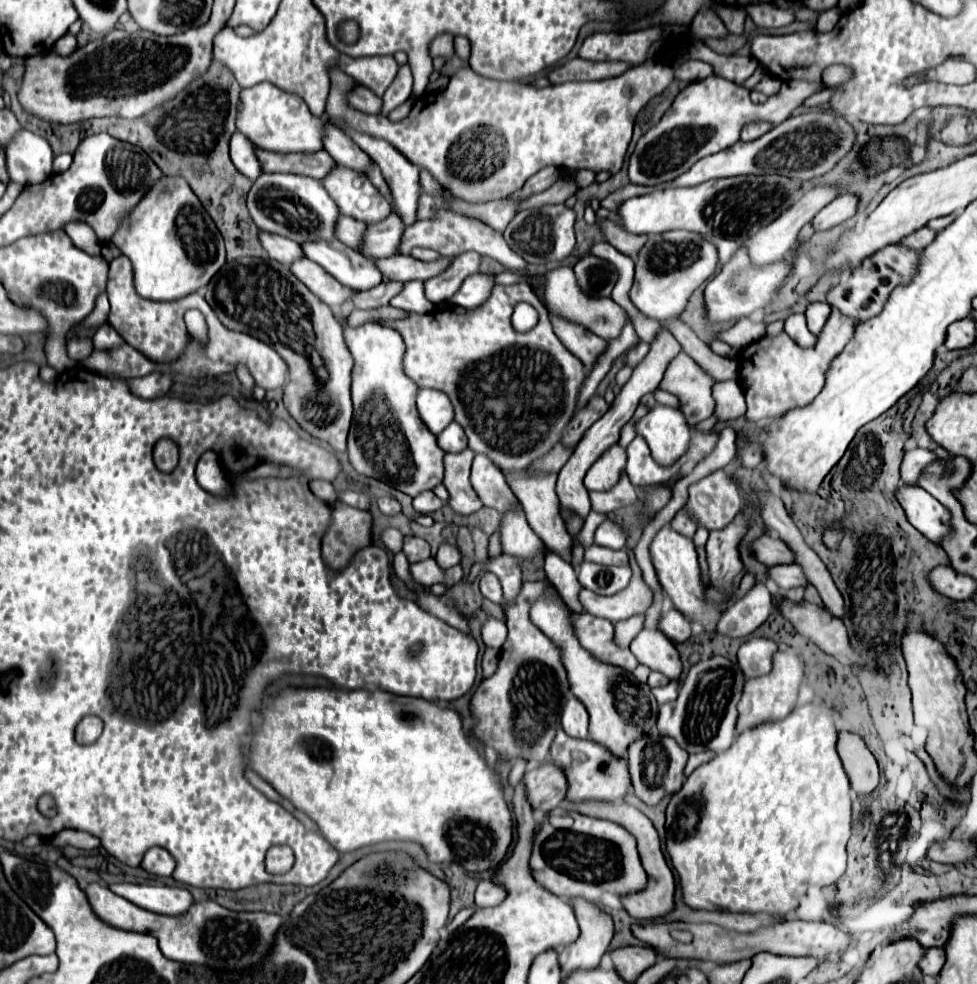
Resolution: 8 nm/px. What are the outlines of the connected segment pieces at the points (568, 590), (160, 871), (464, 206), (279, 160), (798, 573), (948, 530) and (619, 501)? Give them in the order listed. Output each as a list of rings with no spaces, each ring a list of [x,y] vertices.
[[[550,552],[546,554],[546,560],[544,560],[544,572],[546,572],[546,578],[552,582],[552,586],[556,586],[560,598],[564,598],[564,604],[576,614],[584,612],[580,602],[576,602],[576,594],[580,592],[582,586],[576,580],[574,568],[568,562],[564,562],[558,554]]]
[[[154,846],[154,848],[150,848],[150,850],[144,854],[144,860],[142,860],[140,866],[142,866],[146,872],[156,874],[156,876],[172,876],[176,862],[174,862],[172,854],[170,854],[166,848]]]
[[[455,200],[452,202],[452,210],[470,218],[478,218],[488,224],[496,231],[504,232],[510,220],[516,216],[522,200],[492,200],[484,204],[468,204],[464,200]]]
[[[256,150],[262,170],[264,172],[286,172],[286,174],[300,174],[314,180],[324,180],[338,164],[336,160],[326,152],[314,152],[314,154],[276,154],[266,150]]]
[[[788,564],[788,566],[774,566],[770,568],[770,576],[772,580],[782,588],[782,590],[790,590],[790,588],[798,588],[798,586],[808,586],[808,578],[802,572],[802,568],[798,564]]]
[[[904,486],[900,488],[898,502],[904,506],[908,522],[922,532],[932,544],[940,546],[944,538],[952,534],[950,510],[942,506],[932,494],[928,494],[920,486]]]
[[[624,472],[622,478],[618,480],[618,484],[606,492],[590,492],[590,502],[592,502],[592,510],[594,512],[604,512],[610,514],[622,506],[634,504],[638,500],[636,488],[632,486],[632,482],[628,480],[628,474]]]

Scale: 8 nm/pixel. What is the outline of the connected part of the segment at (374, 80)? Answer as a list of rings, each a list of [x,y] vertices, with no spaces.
[[[340,54],[338,68],[354,78],[358,84],[370,88],[376,96],[382,96],[386,88],[398,74],[398,62],[392,56],[370,56],[370,58],[352,58]]]

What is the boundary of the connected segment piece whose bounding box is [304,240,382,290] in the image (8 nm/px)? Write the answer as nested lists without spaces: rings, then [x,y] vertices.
[[[340,240],[308,242],[304,244],[304,254],[352,290],[370,290],[382,282],[376,264],[360,252],[344,246]]]

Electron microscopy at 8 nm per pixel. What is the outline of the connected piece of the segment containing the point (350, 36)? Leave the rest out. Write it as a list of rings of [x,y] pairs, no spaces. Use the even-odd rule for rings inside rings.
[[[344,22],[340,26],[340,38],[346,38],[346,42],[354,42],[358,38],[358,26],[356,26],[356,22]]]

